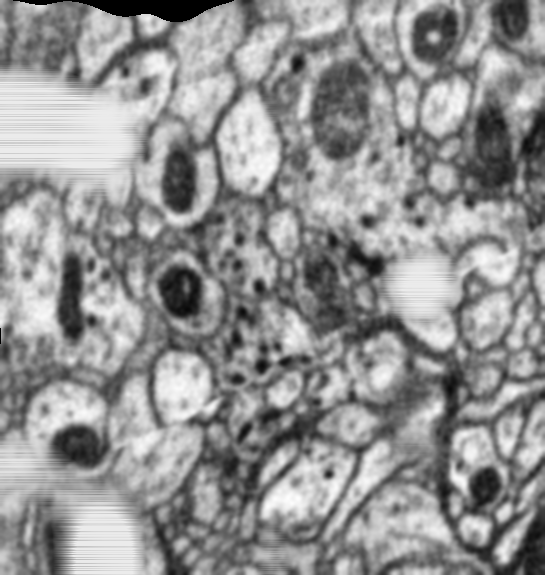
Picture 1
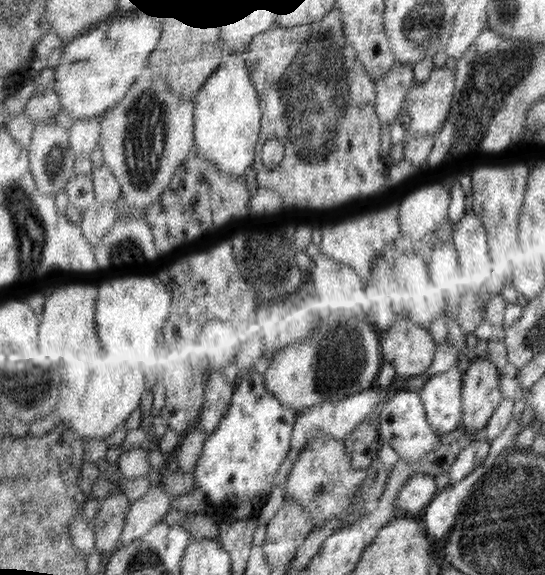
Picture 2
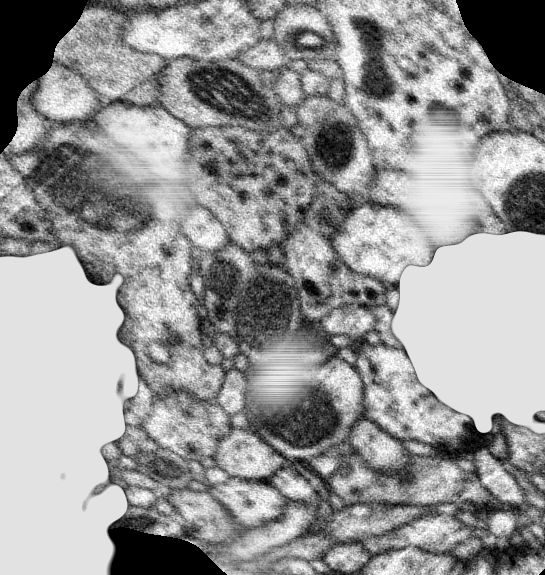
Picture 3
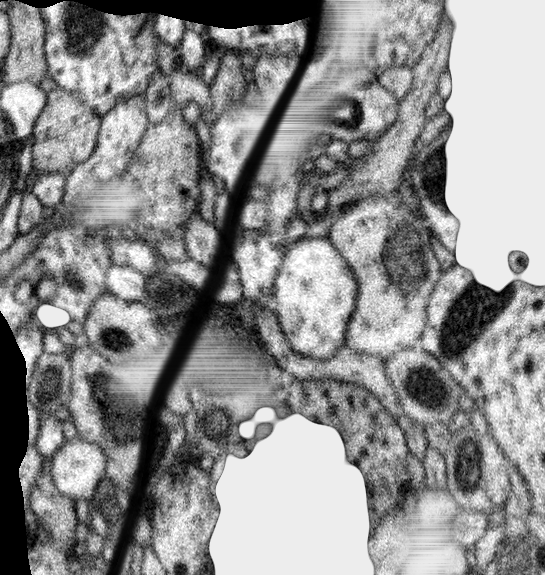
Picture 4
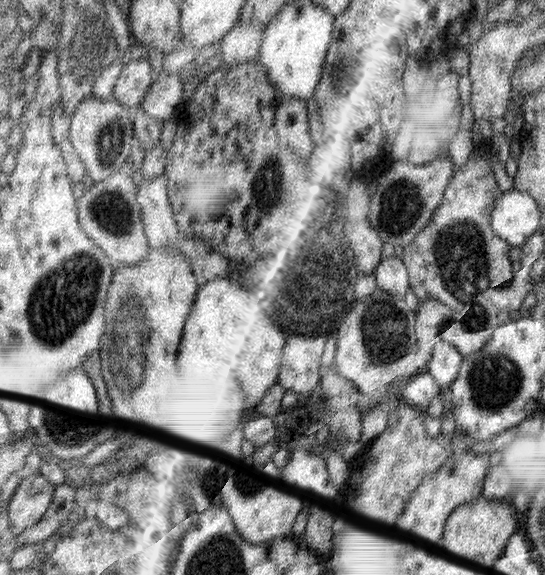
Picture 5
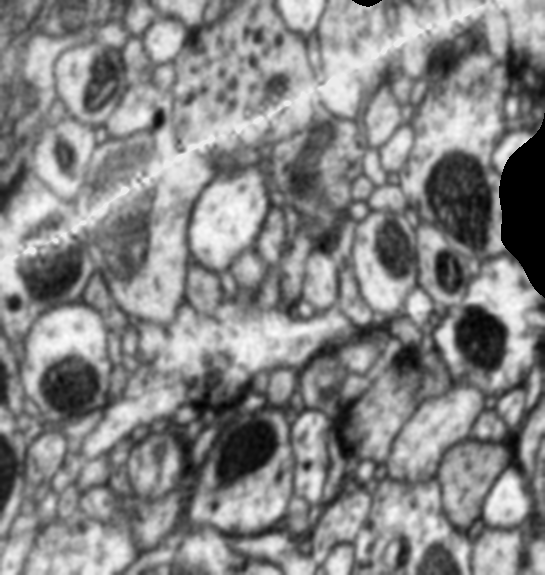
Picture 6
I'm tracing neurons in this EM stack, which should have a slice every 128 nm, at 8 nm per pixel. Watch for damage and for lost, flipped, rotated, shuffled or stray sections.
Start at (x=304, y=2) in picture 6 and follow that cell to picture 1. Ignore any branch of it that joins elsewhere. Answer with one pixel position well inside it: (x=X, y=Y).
(x=253, y=153)

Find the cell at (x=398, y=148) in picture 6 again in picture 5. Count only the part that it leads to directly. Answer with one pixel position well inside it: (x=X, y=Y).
(x=408, y=195)

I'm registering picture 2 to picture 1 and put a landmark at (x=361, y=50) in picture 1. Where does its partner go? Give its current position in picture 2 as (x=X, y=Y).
(x=332, y=47)

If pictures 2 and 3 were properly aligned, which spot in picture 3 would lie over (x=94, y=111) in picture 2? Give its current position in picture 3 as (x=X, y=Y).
(x=258, y=48)

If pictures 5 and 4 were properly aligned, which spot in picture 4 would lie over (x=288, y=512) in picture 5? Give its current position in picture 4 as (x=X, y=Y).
(x=265, y=88)

